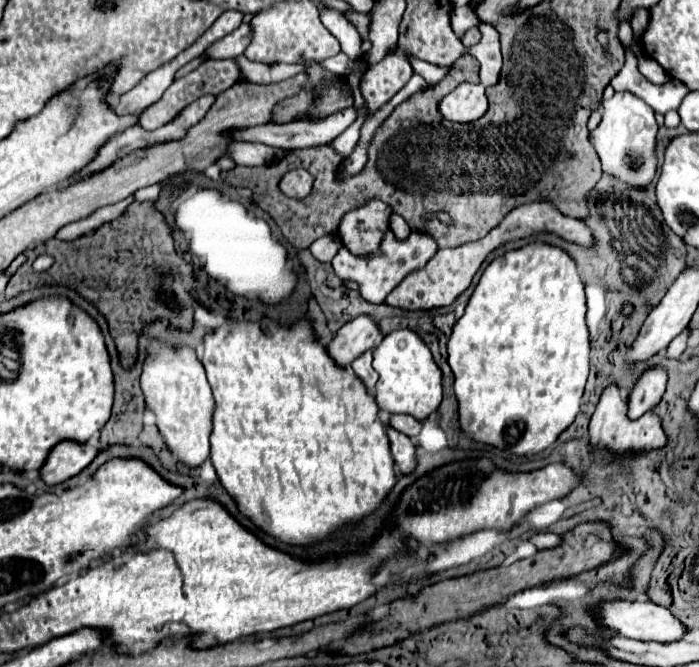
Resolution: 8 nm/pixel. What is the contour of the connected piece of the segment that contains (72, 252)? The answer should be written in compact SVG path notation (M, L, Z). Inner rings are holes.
M135 201L125 217L119 217L89 235L71 243L49 239L37 249L29 249L25 255L27 263L9 279L5 299L17 297L19 293L39 285L65 285L75 289L107 319L123 369L133 369L139 355L139 337L145 325L167 319L173 329L189 331L193 327L195 299L191 291L195 273L193 267L177 255L171 227L155 209L155 201ZM41 253L51 255L55 263L45 273L35 273L31 263Z

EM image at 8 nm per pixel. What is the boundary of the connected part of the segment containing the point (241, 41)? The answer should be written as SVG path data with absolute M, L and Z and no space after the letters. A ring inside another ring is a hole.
M243 23L239 29L235 29L233 33L225 35L223 39L215 41L213 45L209 45L203 53L205 59L229 59L229 57L239 57L243 55L243 51L249 45L249 23Z

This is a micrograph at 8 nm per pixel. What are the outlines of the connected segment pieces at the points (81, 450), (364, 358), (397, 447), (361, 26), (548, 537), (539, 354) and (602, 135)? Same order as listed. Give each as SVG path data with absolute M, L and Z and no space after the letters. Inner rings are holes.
M65 441L55 445L55 449L49 453L41 477L47 485L57 485L63 483L75 475L79 475L99 453L97 447L91 443L77 445L75 441Z
M371 351L363 353L363 355L359 357L359 361L353 361L351 367L353 367L355 375L365 383L367 391L373 395L373 389L375 389L375 383L377 383L377 373L375 373L375 369L371 367Z
M387 427L387 435L391 441L391 455L395 459L397 471L401 475L411 475L415 471L415 465L417 465L415 443L409 437L405 437L403 433L397 433L395 429L389 429L389 427Z
M345 11L343 13L347 17L347 21L357 29L357 33L361 35L363 41L367 41L369 35L369 21L371 21L371 13L355 13L355 11Z
M538 533L531 537L530 542L538 549L550 549L561 544L562 536L554 533Z
M529 243L487 265L447 343L447 363L455 375L459 423L473 441L515 457L529 457L553 445L575 421L589 375L585 311L585 291L577 267L559 247Z
M615 93L609 101L603 101L603 119L595 131L591 131L591 143L599 155L601 169L631 189L647 189L657 173L657 121L653 109L633 97L631 93Z

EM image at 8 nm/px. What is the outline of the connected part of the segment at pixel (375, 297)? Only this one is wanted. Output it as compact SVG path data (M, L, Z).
M393 231L385 233L385 239L381 243L381 251L375 253L373 257L353 257L345 247L341 247L341 251L333 257L331 267L333 271L341 277L341 279L349 279L349 281L357 281L359 283L359 293L367 303L383 303L386 297L395 288L395 285L401 283L403 277L407 277L411 271L425 267L425 263L437 253L437 245L429 235L421 235L421 233L411 233L407 241L397 241L393 237Z

